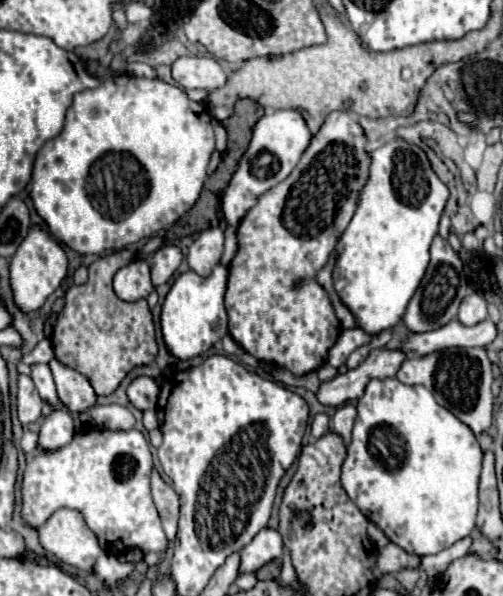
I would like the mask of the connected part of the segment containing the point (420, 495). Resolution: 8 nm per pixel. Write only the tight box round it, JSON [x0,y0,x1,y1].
[342,378,482,556]

